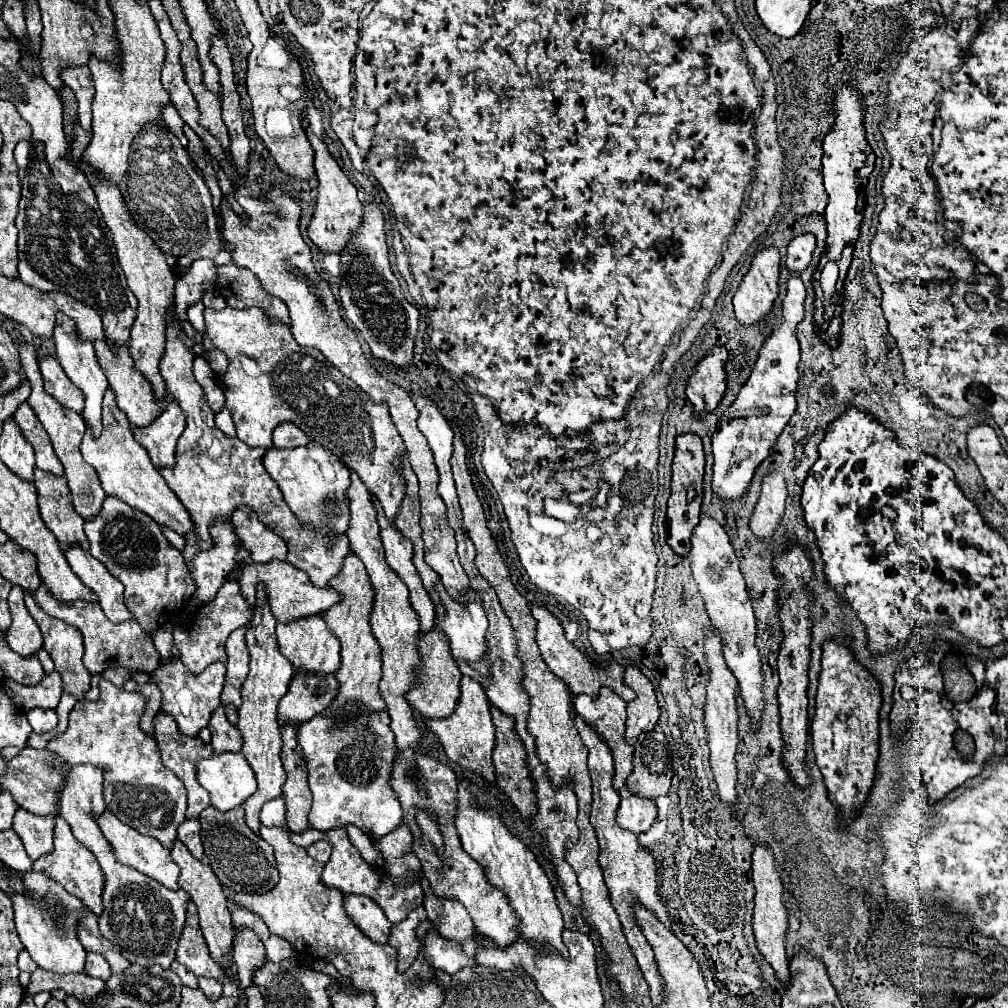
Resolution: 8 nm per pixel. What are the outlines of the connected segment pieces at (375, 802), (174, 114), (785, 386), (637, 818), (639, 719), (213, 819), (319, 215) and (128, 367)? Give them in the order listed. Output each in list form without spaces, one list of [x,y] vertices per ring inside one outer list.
[[[386,711],[352,715],[346,719],[346,725],[328,715],[316,715],[300,725],[296,741],[304,753],[312,791],[312,809],[308,813],[310,827],[330,831],[356,825],[368,837],[380,839],[402,823],[402,809],[388,781],[396,745]]]
[[[166,105],[164,109],[162,109],[162,119],[164,119],[164,123],[166,123],[166,127],[180,139],[180,143],[186,147],[186,135],[184,135],[184,131],[182,131],[182,125],[184,125],[184,121],[182,121],[182,117],[178,115],[178,111],[174,109],[174,105]]]
[[[792,275],[788,279],[788,293],[782,303],[782,325],[774,329],[764,341],[748,381],[740,389],[732,407],[722,415],[722,421],[718,419],[716,433],[712,435],[712,489],[722,499],[738,499],[746,493],[754,469],[770,455],[772,445],[796,411],[794,391],[798,383],[798,373],[790,373],[790,331],[796,331],[796,325],[804,319],[804,297],[806,287],[802,279],[798,275]]]
[[[630,795],[620,801],[618,813],[616,813],[616,823],[622,829],[628,829],[632,833],[646,833],[650,829],[650,825],[654,823],[656,815],[658,815],[658,809],[652,799]]]
[[[626,667],[624,683],[634,689],[636,699],[628,703],[628,719],[626,719],[626,741],[634,745],[640,733],[652,731],[658,723],[660,709],[654,693],[654,685],[644,677],[638,667]]]
[[[212,805],[204,809],[198,815],[200,821],[200,839],[204,845],[204,855],[208,859],[208,865],[220,879],[220,883],[234,891],[250,891],[250,893],[262,893],[270,891],[278,883],[278,869],[272,847],[250,831],[250,827],[244,823],[244,809],[236,807],[232,811],[218,811]]]
[[[306,117],[302,119],[302,125],[308,135],[308,141],[312,141],[314,169],[316,169],[316,179],[318,179],[318,203],[316,203],[316,209],[314,209],[314,215],[312,215],[312,221],[308,227],[308,237],[322,251],[340,253],[344,249],[346,241],[352,239],[352,231],[356,227],[360,227],[360,223],[362,223],[362,203],[358,199],[358,191],[356,191],[354,183],[344,175],[344,171],[340,169],[336,159],[328,153],[326,143],[312,133]]]
[[[98,341],[98,343],[94,345],[94,349],[96,349],[98,365],[100,365],[100,369],[104,371],[104,375],[106,375],[106,379],[108,379],[110,387],[114,389],[116,405],[126,413],[126,417],[128,417],[128,421],[130,421],[132,425],[138,425],[138,427],[150,425],[150,423],[156,419],[156,413],[162,413],[164,407],[172,401],[172,397],[166,397],[162,403],[158,403],[158,401],[154,399],[152,385],[134,369],[134,361],[132,361],[132,357],[128,355],[128,347],[118,345],[118,347],[116,347],[118,353],[114,355],[112,349],[110,349],[104,341]]]

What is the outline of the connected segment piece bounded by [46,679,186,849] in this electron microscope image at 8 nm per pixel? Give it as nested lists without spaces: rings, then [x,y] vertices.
[[[100,679],[100,697],[98,701],[84,699],[82,703],[76,703],[68,717],[68,729],[54,737],[46,747],[52,749],[52,753],[66,759],[70,765],[80,763],[92,763],[104,771],[104,799],[108,809],[126,825],[134,827],[142,835],[150,835],[158,839],[164,847],[172,849],[176,841],[176,829],[186,819],[186,789],[182,781],[170,773],[162,761],[160,751],[154,737],[148,737],[140,729],[140,715],[146,707],[146,697],[142,693],[128,693],[124,689],[118,689],[106,679]]]

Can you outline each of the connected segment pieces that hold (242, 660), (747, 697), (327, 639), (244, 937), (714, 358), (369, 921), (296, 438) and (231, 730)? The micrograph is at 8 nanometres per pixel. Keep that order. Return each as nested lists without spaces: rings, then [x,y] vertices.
[[[240,627],[234,633],[230,633],[230,637],[226,639],[228,673],[226,673],[224,691],[222,691],[222,705],[232,703],[236,709],[242,705],[240,689],[248,675],[248,649],[246,649],[244,633],[246,633],[246,627]]]
[[[700,513],[700,523],[696,525],[692,539],[690,539],[690,569],[692,577],[698,585],[698,591],[704,599],[706,611],[710,615],[710,621],[722,637],[722,649],[724,649],[724,659],[728,669],[734,673],[734,677],[740,683],[742,699],[746,703],[746,709],[752,717],[752,723],[760,723],[760,713],[764,707],[762,701],[762,669],[760,669],[760,655],[754,645],[756,639],[756,617],[752,611],[752,603],[746,593],[746,583],[744,577],[738,569],[738,559],[734,555],[734,549],[730,545],[730,539],[722,525],[712,519],[706,513]]]
[[[320,615],[304,617],[304,619],[298,619],[294,623],[286,623],[286,625],[278,623],[276,637],[278,637],[278,645],[280,645],[282,655],[294,665],[296,671],[308,671],[308,673],[316,673],[316,675],[328,675],[328,673],[338,671],[338,667],[340,667],[340,643],[330,633],[330,629],[326,627],[326,623]]]
[[[238,929],[234,939],[234,963],[238,967],[240,987],[246,989],[252,985],[252,975],[266,963],[266,951],[262,941],[256,937],[252,929]]]
[[[712,347],[708,355],[694,367],[694,373],[688,379],[686,395],[694,403],[694,411],[702,413],[714,411],[726,391],[726,373],[724,363],[728,359],[726,347]]]
[[[344,895],[344,905],[354,925],[360,927],[372,941],[378,941],[378,943],[388,941],[392,923],[386,919],[382,909],[370,897]]]
[[[280,423],[272,433],[272,447],[278,447],[278,449],[290,449],[290,447],[300,447],[308,443],[310,443],[310,437],[292,423]]]
[[[218,707],[210,719],[210,731],[212,731],[212,747],[216,753],[222,751],[240,751],[242,747],[242,735],[240,731],[226,719],[224,707]]]

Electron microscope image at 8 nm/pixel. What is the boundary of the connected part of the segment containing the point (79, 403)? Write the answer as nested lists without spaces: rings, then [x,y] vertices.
[[[42,357],[40,359],[40,371],[42,371],[42,377],[44,377],[46,393],[50,393],[64,407],[68,407],[68,409],[72,409],[76,413],[82,413],[82,409],[84,409],[82,389],[78,389],[66,377],[66,373],[58,365],[58,361],[52,359],[52,357]]]

